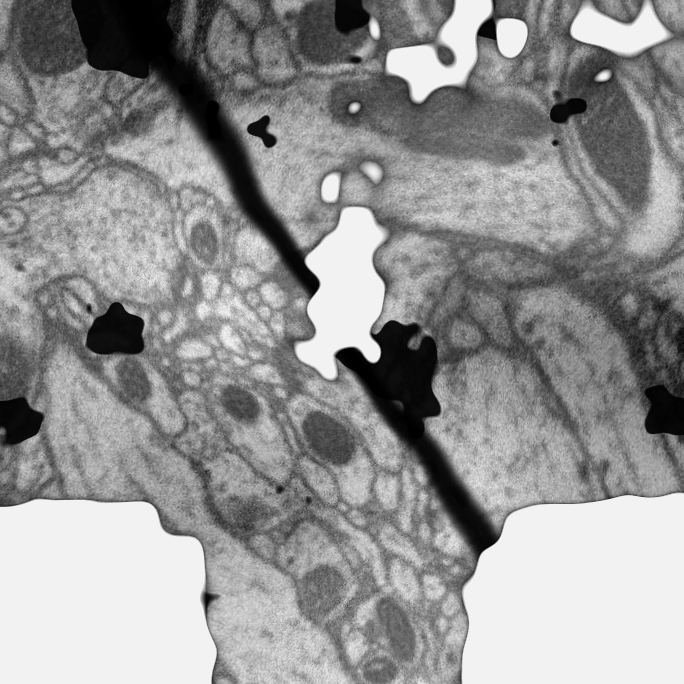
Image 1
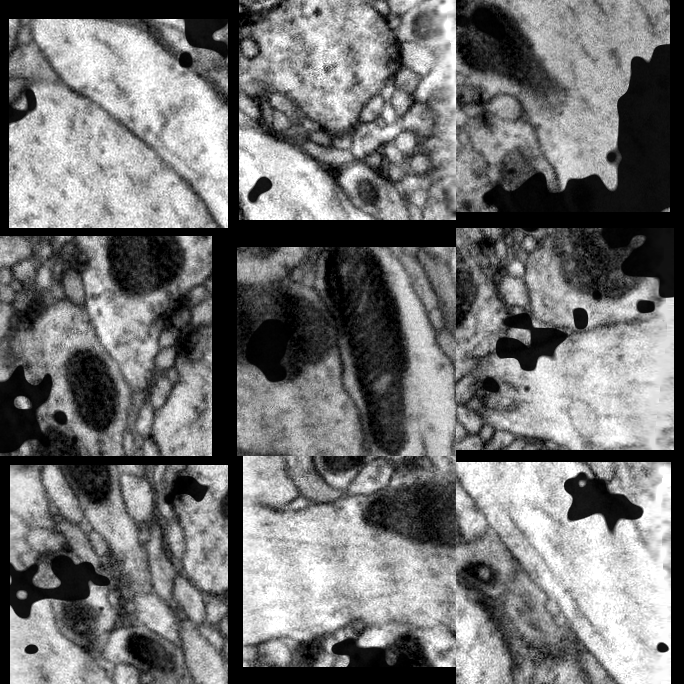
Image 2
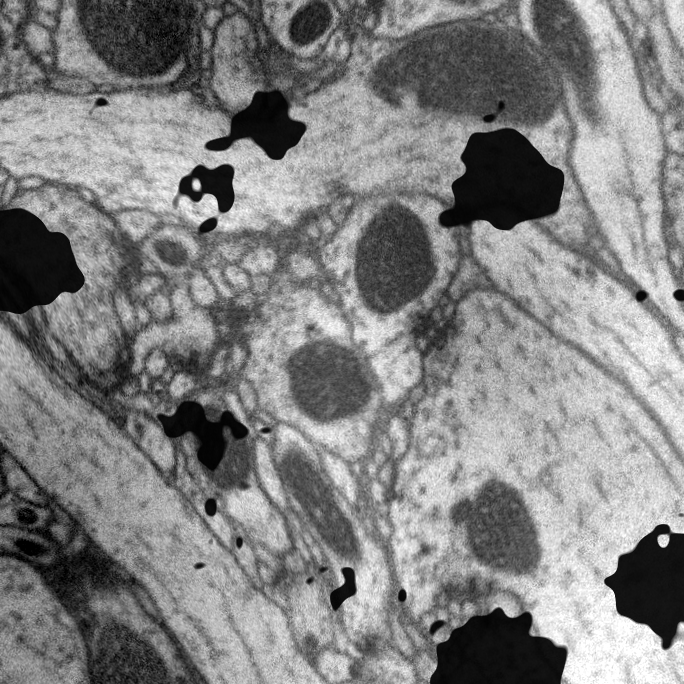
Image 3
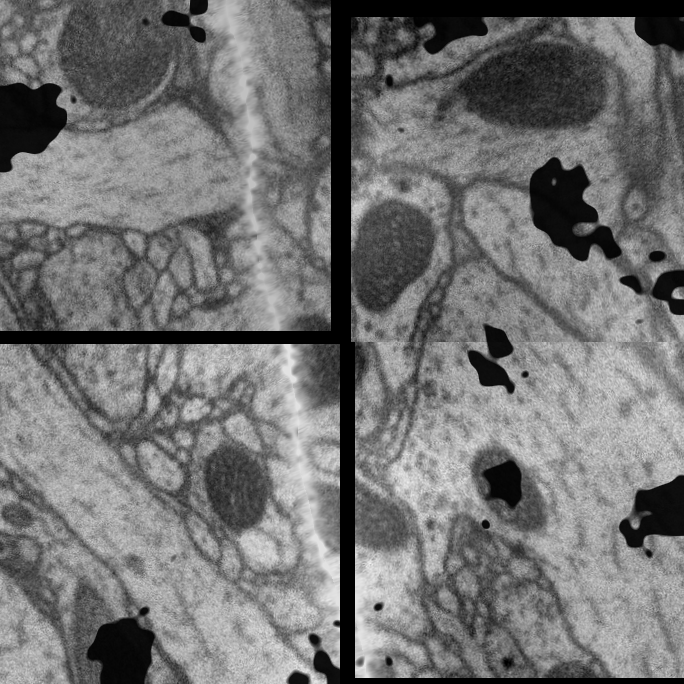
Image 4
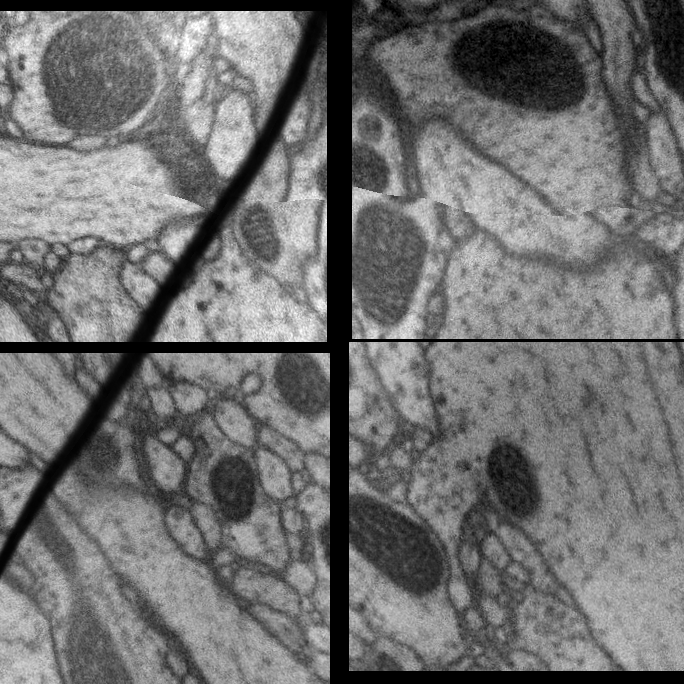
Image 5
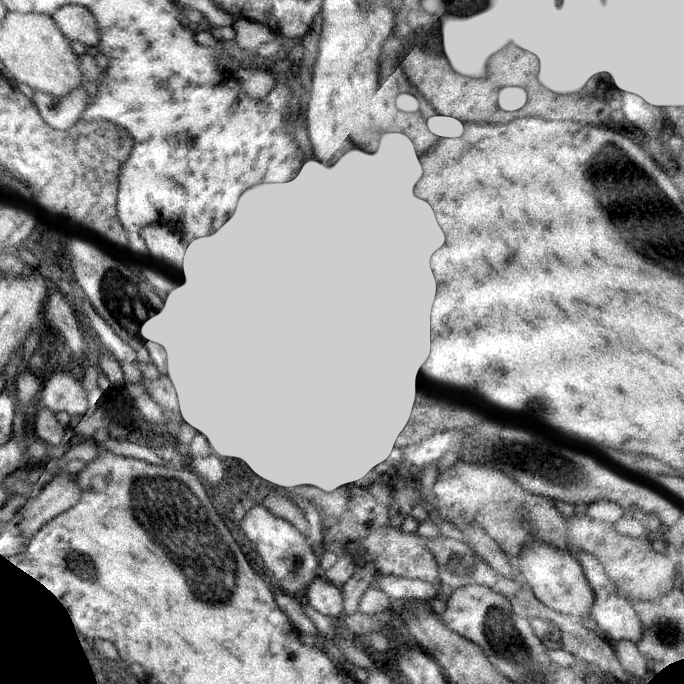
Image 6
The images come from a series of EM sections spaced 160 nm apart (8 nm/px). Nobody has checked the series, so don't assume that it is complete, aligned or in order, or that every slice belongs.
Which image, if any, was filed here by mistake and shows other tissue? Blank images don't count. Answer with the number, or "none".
none

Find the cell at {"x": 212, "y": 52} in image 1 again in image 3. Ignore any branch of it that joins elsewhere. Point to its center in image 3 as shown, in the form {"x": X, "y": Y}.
{"x": 239, "y": 87}

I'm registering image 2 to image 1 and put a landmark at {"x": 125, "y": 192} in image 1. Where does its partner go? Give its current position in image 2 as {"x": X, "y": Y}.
{"x": 330, "y": 3}

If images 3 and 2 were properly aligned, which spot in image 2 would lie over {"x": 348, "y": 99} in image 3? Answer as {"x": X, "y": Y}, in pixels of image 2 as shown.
{"x": 382, "y": 524}

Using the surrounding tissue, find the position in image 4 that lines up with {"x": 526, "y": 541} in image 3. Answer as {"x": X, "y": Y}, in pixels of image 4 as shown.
{"x": 541, "y": 518}

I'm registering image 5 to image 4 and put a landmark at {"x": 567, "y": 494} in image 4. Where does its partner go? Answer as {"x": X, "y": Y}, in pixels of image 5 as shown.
{"x": 568, "y": 481}

